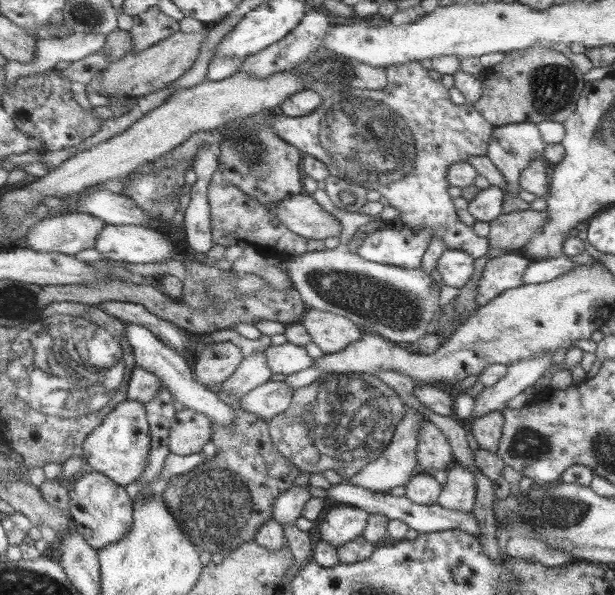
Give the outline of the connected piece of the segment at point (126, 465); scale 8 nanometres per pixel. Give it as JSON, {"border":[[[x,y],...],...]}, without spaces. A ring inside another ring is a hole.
{"border":[[[128,398],[117,405],[85,440],[82,457],[91,466],[92,471],[101,473],[113,479],[118,486],[126,488],[135,483],[146,472],[150,464],[151,430],[146,406],[139,401]]]}

